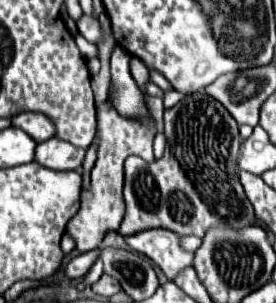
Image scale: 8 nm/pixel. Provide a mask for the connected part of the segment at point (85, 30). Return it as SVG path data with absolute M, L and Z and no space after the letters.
M81 16L81 20L77 22L77 30L79 34L87 40L87 42L93 42L93 44L99 44L105 34L103 34L103 28L99 24L97 18L89 18L89 16Z

